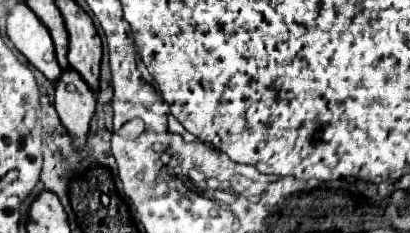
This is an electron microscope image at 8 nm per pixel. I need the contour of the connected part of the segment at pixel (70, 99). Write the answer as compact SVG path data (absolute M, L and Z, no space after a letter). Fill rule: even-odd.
M72 68L62 70L60 78L54 82L54 88L56 88L58 116L66 126L66 130L70 132L74 144L82 148L88 136L90 120L94 116L96 106L94 92L84 82L84 78Z

